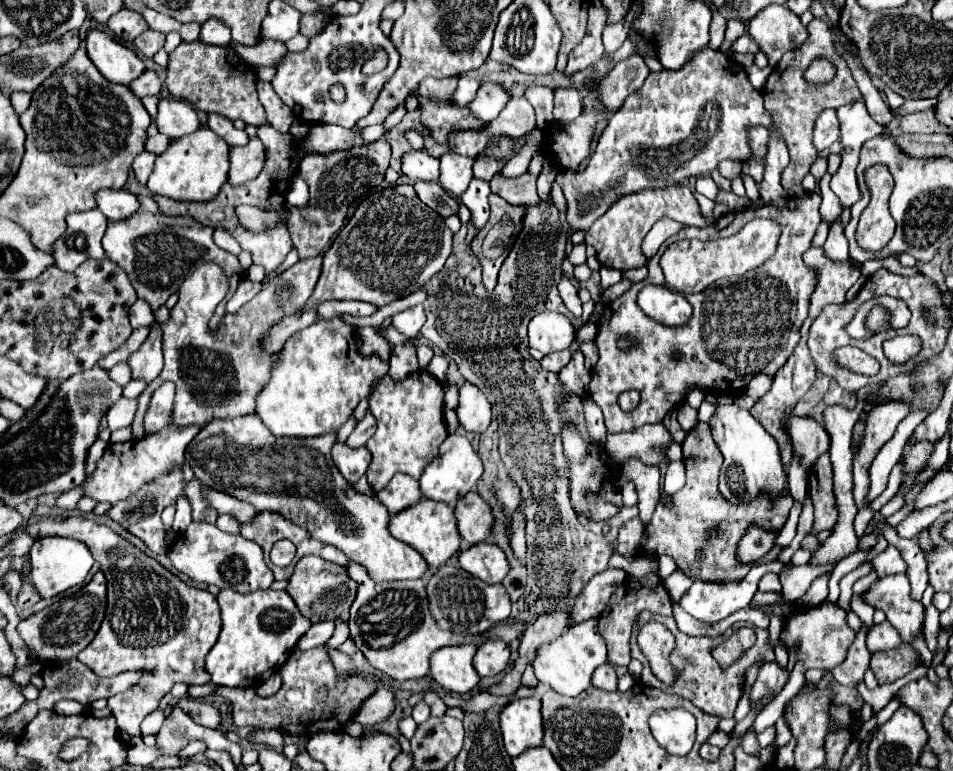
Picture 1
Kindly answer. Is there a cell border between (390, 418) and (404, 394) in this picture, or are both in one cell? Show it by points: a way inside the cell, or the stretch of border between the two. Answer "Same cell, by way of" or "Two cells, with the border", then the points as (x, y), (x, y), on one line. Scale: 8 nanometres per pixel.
Same cell, by way of (397, 405)

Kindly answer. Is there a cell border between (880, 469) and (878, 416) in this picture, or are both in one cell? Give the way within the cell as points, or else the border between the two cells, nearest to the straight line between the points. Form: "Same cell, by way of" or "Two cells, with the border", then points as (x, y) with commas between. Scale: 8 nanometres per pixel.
Two cells, with the border (870, 503), (867, 501), (867, 498), (871, 486), (870, 469), (873, 459), (881, 450), (881, 447), (893, 437), (897, 425), (910, 412)

